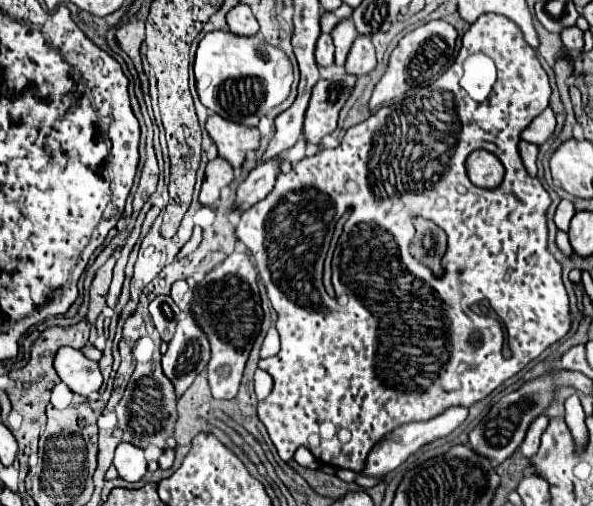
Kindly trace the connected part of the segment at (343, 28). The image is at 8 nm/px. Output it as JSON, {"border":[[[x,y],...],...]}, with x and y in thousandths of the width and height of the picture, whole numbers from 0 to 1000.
{"border":[[[592,40],[572,43],[565,51],[565,59],[558,63],[558,75],[565,83],[565,130],[568,134],[575,134],[582,126],[589,95],[602,71],[605,71],[605,63],[599,63],[599,47]]]}

